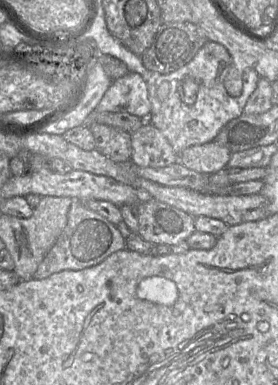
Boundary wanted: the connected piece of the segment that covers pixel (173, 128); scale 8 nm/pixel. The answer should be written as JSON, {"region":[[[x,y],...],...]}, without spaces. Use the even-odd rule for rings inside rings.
{"region":[[[208,41],[194,58],[181,68],[168,74],[148,71],[146,83],[151,112],[145,121],[162,132],[178,155],[190,146],[214,141],[228,122],[244,113],[247,100],[257,87],[259,74],[253,68],[246,69],[243,74],[242,93],[232,97],[224,86],[224,79],[231,64],[229,51],[220,43]]]}

